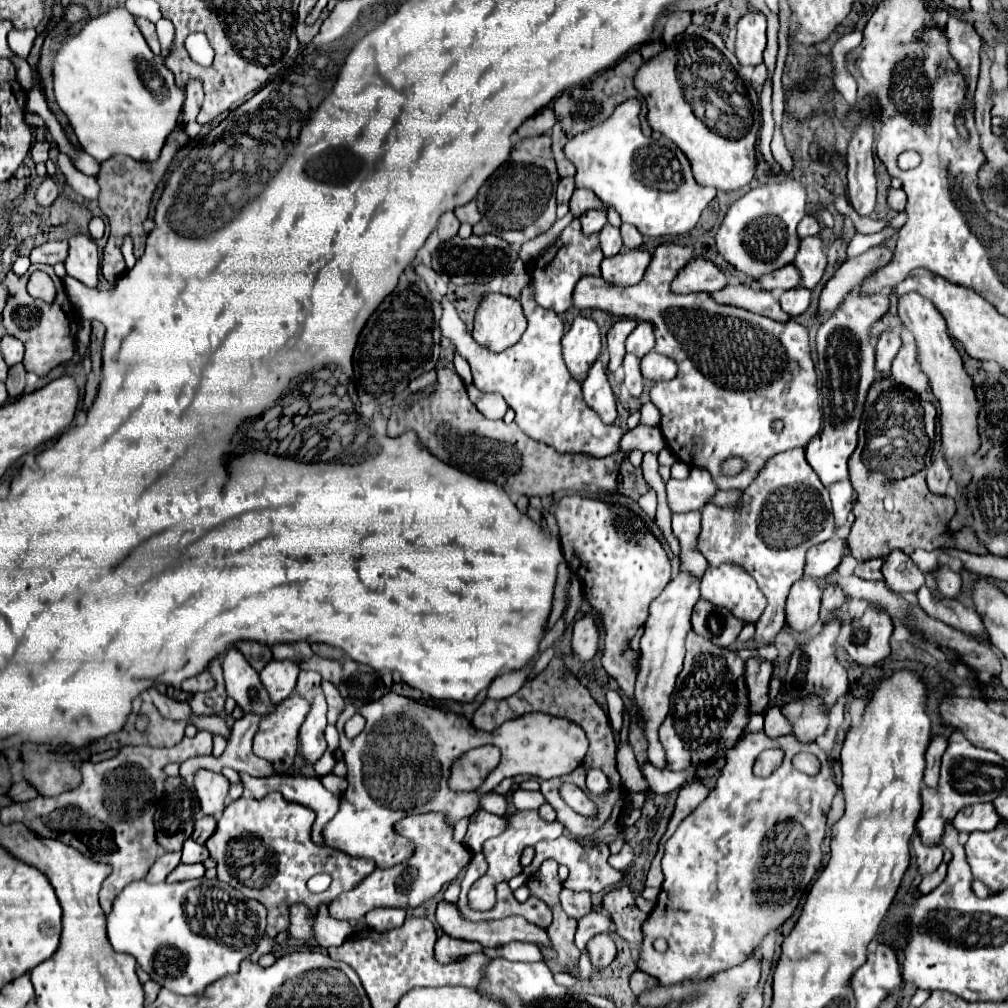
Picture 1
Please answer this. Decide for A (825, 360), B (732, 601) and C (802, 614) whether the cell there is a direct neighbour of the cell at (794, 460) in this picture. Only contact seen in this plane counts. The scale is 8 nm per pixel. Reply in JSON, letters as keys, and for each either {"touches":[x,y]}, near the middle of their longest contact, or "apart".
{"A":{"touches":[808,461]},"B":{"touches":[752,578]},"C":{"touches":[786,599]}}

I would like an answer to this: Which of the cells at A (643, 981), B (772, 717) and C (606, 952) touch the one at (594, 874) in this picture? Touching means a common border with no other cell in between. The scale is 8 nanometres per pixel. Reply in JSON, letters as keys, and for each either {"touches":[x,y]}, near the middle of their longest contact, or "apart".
{"A":"apart","B":"apart","C":"apart"}

